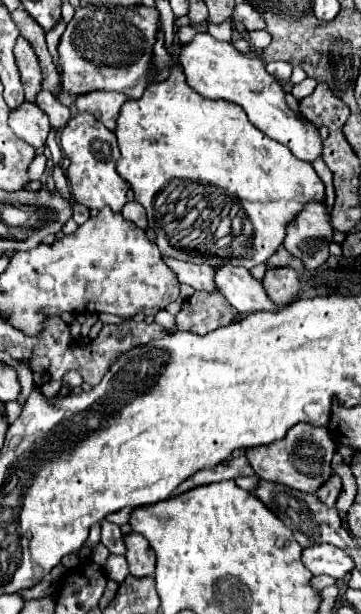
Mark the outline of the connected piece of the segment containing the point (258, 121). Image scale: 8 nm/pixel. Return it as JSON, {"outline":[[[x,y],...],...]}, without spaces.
{"outline":[[[200,31],[186,45],[178,47],[178,63],[186,73],[186,81],[194,91],[208,99],[228,99],[238,103],[252,125],[268,137],[286,145],[298,159],[312,163],[322,153],[322,139],[312,123],[302,123],[284,103],[284,89],[264,67],[264,61],[248,51],[240,53],[232,41],[218,41],[208,31]]]}

